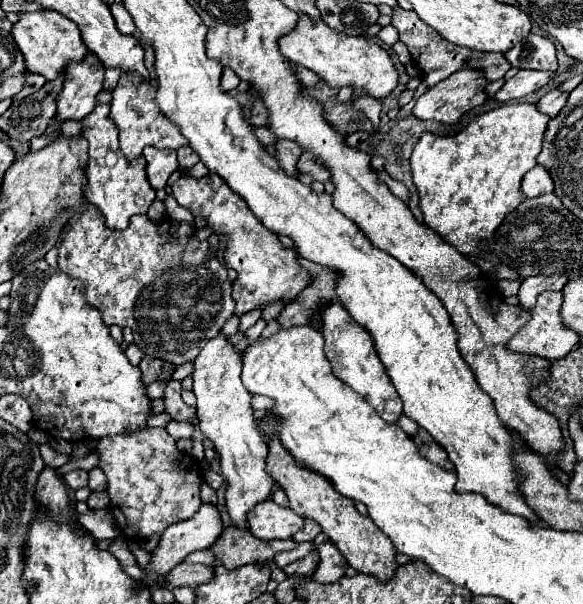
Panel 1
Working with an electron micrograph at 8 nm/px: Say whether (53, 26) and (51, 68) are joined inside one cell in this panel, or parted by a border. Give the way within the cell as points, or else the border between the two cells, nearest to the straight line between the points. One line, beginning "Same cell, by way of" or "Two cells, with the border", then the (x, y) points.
Same cell, by way of (48, 69)

